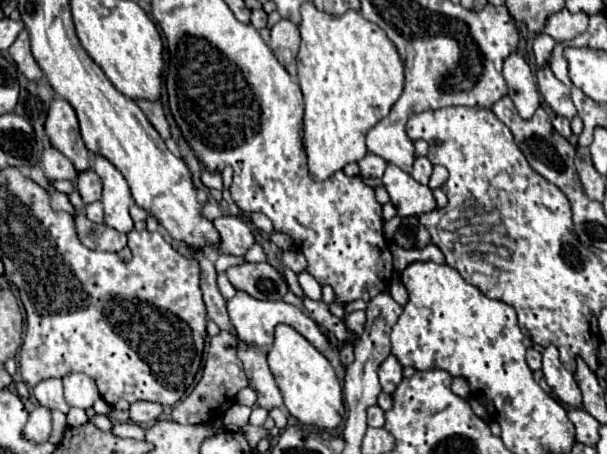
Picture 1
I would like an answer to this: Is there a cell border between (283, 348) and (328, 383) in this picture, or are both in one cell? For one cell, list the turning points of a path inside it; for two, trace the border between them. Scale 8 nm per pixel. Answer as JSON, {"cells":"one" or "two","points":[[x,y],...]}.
{"cells":"one","points":[[306,360]]}

